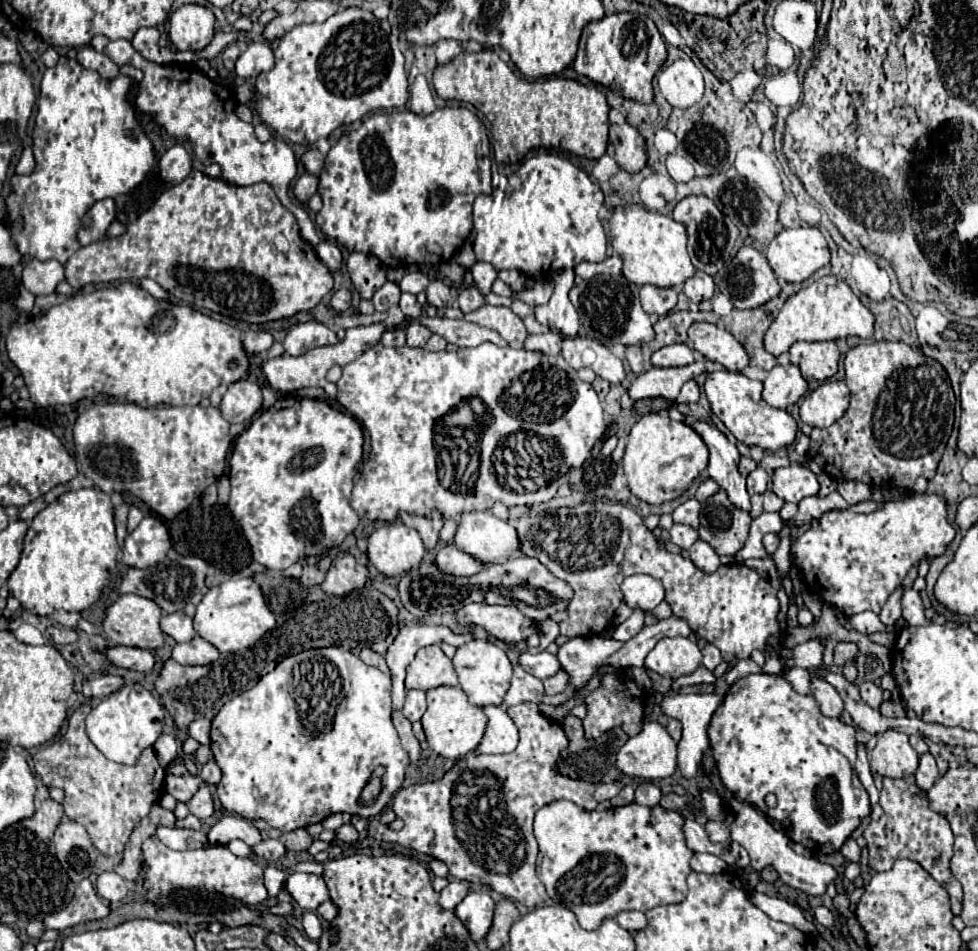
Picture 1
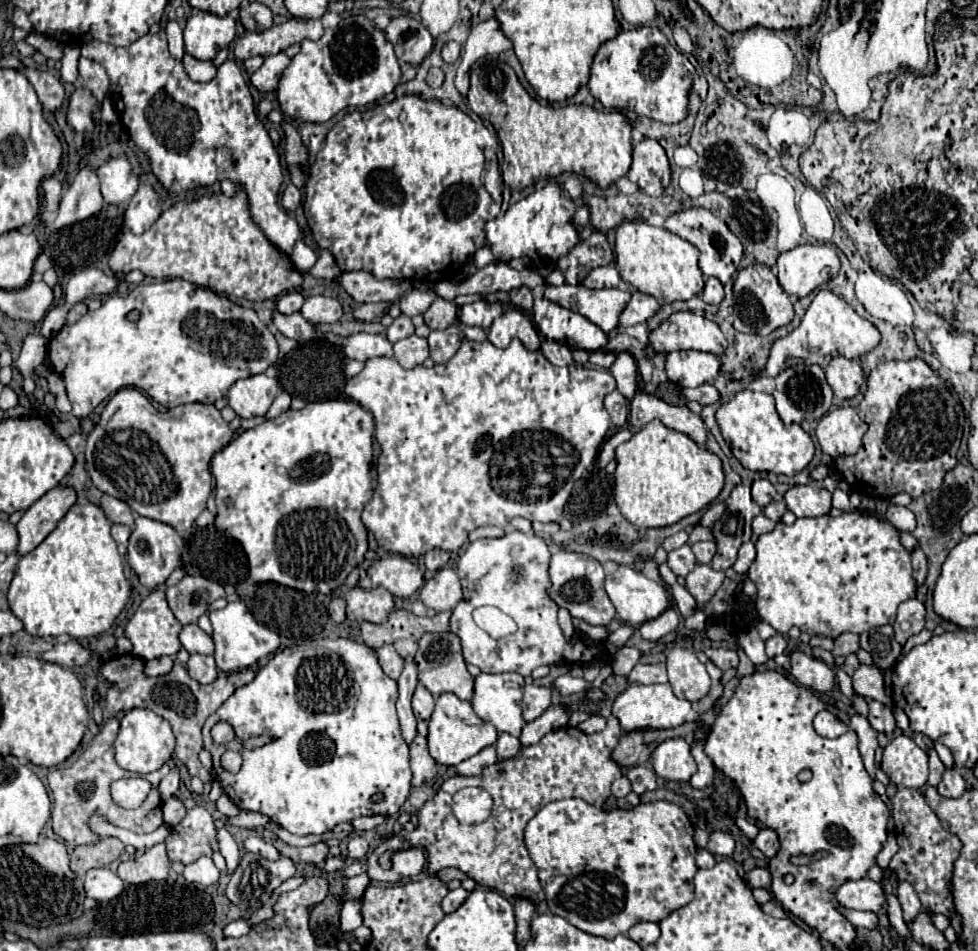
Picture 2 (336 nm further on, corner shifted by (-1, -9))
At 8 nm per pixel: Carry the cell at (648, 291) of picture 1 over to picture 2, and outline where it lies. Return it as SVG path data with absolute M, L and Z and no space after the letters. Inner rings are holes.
M634 292L630 302L626 304L624 312L620 314L620 326L634 326L640 322L646 322L650 316L656 314L656 310L660 308L658 300L642 294L642 292Z

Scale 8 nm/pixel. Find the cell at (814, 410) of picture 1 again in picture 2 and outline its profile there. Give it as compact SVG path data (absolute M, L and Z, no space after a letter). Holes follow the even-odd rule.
M836 408L822 416L816 428L816 438L824 454L852 456L862 444L862 436L868 430L868 424L858 416L856 408Z

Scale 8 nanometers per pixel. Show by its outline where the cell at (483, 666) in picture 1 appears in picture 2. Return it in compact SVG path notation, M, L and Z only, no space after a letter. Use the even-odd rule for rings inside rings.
M516 672L480 674L480 676L476 676L476 684L474 684L472 708L484 722L490 722L498 732L508 732L512 736L520 736L522 726L524 726L522 708L520 708L522 696L524 696L524 678L520 674L516 674Z

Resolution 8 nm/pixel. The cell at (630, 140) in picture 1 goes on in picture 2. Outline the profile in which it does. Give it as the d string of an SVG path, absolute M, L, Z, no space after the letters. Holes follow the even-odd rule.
M644 140L634 146L634 162L628 178L648 196L662 196L670 184L670 162L664 148L656 140Z

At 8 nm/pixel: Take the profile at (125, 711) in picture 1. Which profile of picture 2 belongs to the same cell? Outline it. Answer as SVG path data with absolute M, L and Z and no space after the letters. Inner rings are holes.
M134 708L134 710L126 712L124 718L120 720L120 732L118 732L118 738L114 742L116 762L124 770L138 772L138 774L148 774L148 772L158 770L160 766L164 766L172 758L174 746L176 746L174 732L162 716L154 714L152 710Z

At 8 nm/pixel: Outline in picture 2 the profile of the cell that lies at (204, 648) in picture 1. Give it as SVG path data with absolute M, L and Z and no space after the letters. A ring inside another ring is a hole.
M194 654L188 660L188 674L200 682L200 684L210 684L218 676L218 668L214 662L214 656L204 656L204 654Z

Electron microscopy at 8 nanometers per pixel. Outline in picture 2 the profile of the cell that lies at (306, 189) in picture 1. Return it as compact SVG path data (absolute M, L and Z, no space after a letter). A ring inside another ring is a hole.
M288 184L286 190L284 190L284 194L282 194L282 206L284 206L284 210L288 210L288 212L296 210L300 206L300 200L302 200L300 190L294 184Z

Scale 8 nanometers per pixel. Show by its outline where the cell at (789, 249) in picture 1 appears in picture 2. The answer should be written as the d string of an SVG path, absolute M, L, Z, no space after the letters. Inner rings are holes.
M804 244L780 254L776 266L784 292L804 298L818 286L838 276L840 258L831 244Z

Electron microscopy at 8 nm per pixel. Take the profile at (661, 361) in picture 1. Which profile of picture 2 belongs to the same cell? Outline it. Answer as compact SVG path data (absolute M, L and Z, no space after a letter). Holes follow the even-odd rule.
M680 350L670 352L666 358L666 372L674 384L696 388L704 382L716 380L720 374L720 358L710 352Z

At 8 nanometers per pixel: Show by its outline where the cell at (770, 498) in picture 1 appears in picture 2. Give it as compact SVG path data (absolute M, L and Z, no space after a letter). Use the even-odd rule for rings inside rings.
M772 502L772 504L768 504L768 506L764 508L764 514L766 514L770 520L774 520L774 522L780 522L780 518L784 516L784 512L786 512L786 504L784 504L784 502Z

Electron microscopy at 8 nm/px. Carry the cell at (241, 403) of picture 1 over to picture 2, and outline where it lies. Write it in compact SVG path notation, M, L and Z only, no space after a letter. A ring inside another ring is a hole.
M256 374L250 378L238 380L228 392L228 402L230 402L230 408L240 418L264 416L270 404L274 402L276 394L280 392L282 388L276 378L268 378L266 374Z

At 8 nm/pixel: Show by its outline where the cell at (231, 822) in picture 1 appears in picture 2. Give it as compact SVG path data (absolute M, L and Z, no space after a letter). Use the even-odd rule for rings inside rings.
M248 836L244 842L244 848L248 852L256 852L256 854L264 856L266 860L278 860L280 858L280 852L272 844L268 844L262 836Z

